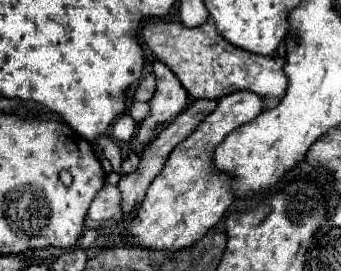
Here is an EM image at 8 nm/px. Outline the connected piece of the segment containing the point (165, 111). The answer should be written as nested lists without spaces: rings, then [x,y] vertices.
[[[156,61],[154,75],[156,75],[156,91],[154,97],[148,101],[150,113],[136,127],[136,141],[140,145],[148,145],[162,125],[172,121],[188,107],[186,89],[180,85],[176,75],[166,65]]]

